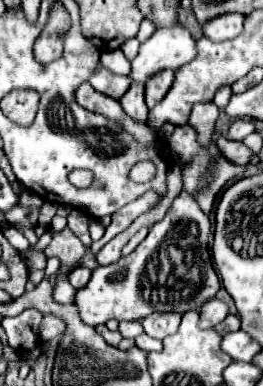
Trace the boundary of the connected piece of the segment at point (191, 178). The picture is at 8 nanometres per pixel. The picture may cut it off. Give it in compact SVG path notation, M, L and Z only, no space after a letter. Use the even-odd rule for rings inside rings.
M180 125L174 129L174 135L170 135L170 149L176 153L180 169L182 169L182 189L190 197L194 197L194 201L200 205L200 209L206 215L212 215L212 207L214 207L216 197L222 191L222 187L228 181L242 177L246 173L246 167L234 165L220 151L208 151L204 145L200 145L196 129L192 129L190 125Z

